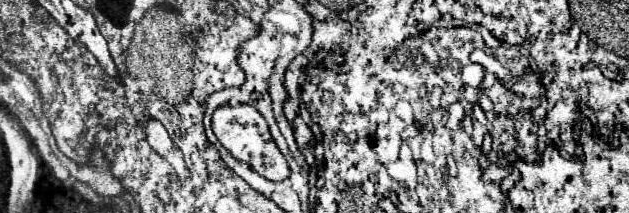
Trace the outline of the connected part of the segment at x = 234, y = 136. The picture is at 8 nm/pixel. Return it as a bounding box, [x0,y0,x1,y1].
[212,104,290,180]

